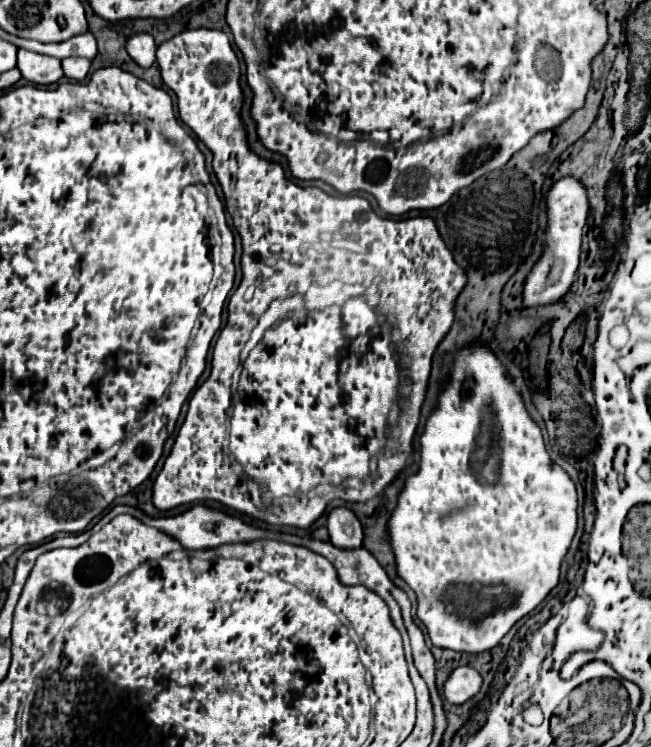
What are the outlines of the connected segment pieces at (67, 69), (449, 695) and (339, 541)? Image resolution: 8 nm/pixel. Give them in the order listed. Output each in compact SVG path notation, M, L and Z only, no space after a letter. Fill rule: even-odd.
M68 57L62 61L62 69L64 75L72 81L84 81L88 71L90 71L90 61L82 59L82 57Z
M456 667L442 687L442 697L448 703L460 705L478 693L480 683L482 677L474 667Z
M334 509L328 515L328 533L330 533L330 543L336 545L338 549L360 549L362 547L362 525L356 519L356 515L346 509Z

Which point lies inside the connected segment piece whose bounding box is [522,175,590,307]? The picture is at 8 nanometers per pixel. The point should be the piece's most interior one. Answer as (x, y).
(548, 283)

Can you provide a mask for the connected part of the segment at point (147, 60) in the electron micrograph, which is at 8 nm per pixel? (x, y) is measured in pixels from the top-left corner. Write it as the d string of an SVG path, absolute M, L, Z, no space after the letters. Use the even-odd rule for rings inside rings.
M148 33L132 35L126 43L126 49L128 49L128 55L144 69L152 67L152 63L156 61L156 43Z

